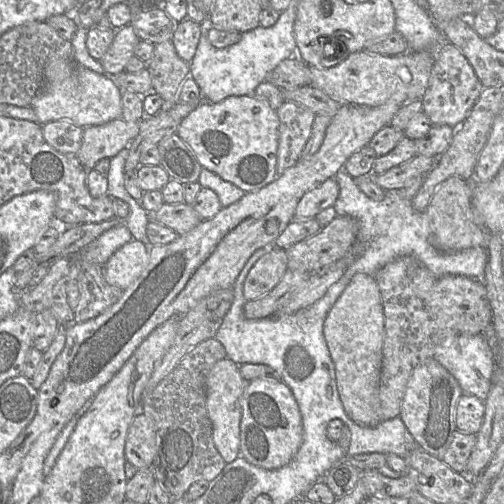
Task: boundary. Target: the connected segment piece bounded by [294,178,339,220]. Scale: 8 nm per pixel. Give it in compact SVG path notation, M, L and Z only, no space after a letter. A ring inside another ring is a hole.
M335 178L328 179L309 190L299 201L294 220L315 218L328 207L333 207L339 195L339 185Z

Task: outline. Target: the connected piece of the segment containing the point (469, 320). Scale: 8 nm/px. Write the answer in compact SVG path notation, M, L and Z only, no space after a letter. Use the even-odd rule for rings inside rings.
M411 256L399 257L374 276L381 295L384 314L384 343L379 387L380 421L400 416L406 386L414 368L432 358L435 348L447 337L457 334L477 335L491 327L492 309L482 280L461 275L437 276Z

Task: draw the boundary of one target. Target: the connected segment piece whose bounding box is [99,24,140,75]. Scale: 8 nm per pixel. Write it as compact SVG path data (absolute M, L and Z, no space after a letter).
M130 24L116 30L111 46L99 60L104 70L112 75L125 71L126 64L134 56L134 49L139 41Z

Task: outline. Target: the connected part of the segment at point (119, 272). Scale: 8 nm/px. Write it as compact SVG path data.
M133 239L119 248L103 266L106 282L122 290L131 285L149 261L149 248Z

